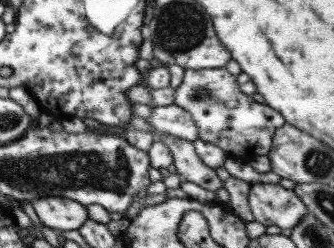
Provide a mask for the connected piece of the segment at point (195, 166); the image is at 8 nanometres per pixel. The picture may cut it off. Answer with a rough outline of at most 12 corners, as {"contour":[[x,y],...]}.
{"contour":[[172,134],[168,147],[184,181],[214,193],[224,183],[199,159],[193,142]]}

